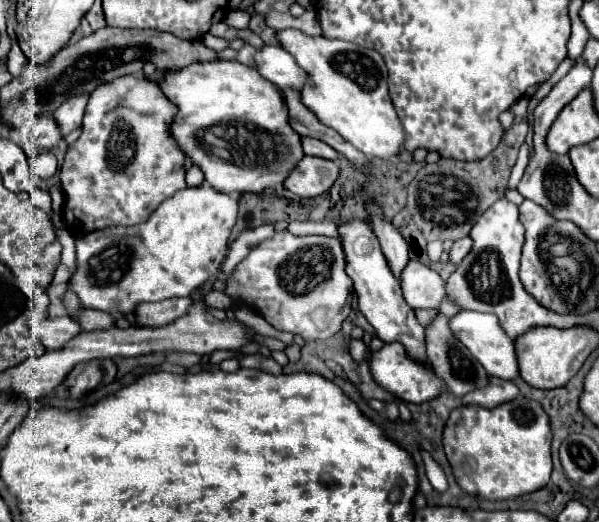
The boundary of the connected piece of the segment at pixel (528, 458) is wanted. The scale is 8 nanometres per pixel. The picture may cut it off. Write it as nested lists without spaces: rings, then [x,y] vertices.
[[[517,398],[493,410],[459,406],[451,412],[443,448],[461,490],[471,496],[497,502],[535,492],[549,482],[551,474],[551,428],[541,404]]]

